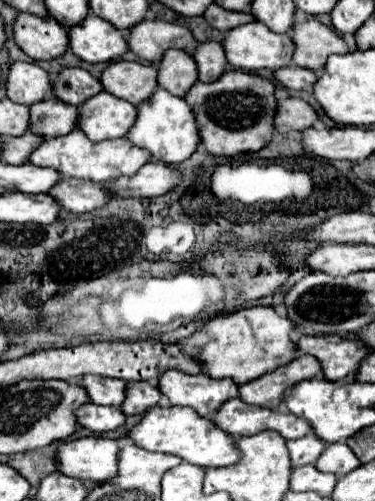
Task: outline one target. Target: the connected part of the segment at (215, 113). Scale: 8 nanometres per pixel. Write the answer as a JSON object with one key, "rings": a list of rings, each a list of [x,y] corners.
{"rings":[[[228,70],[210,84],[196,82],[184,100],[196,114],[206,150],[214,156],[238,156],[244,152],[258,152],[270,144],[274,136],[274,112],[278,108],[274,92],[276,86],[268,78],[242,70]]]}

